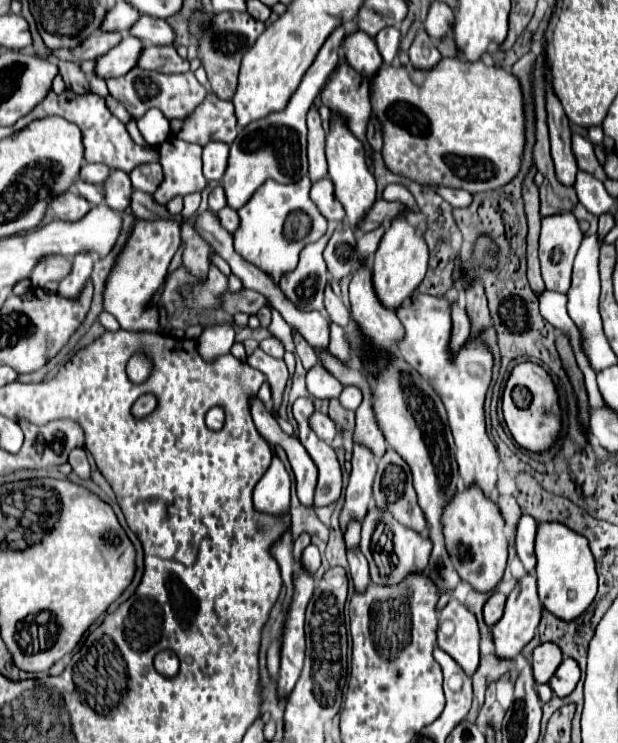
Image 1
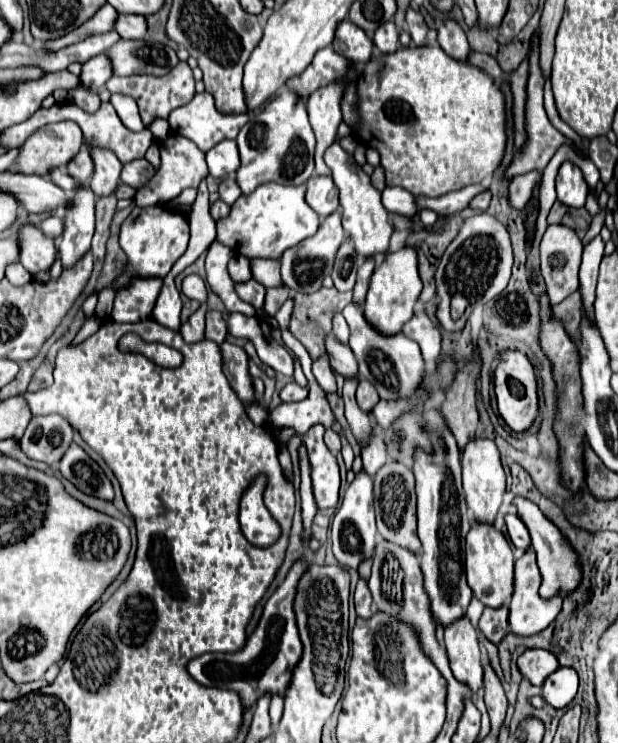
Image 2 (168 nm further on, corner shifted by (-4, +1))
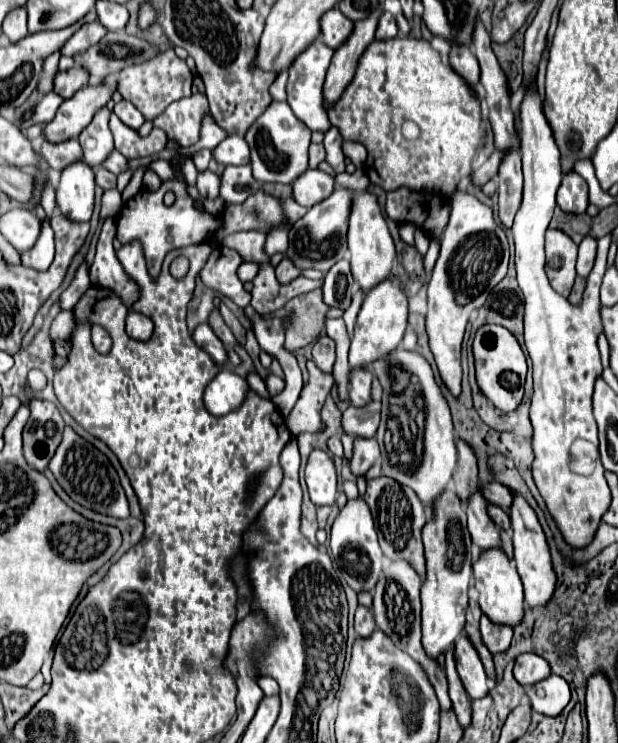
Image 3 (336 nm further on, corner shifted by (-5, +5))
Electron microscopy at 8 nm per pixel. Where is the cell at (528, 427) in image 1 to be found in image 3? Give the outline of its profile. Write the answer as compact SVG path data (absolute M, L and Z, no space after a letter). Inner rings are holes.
M482 325L476 331L474 343L472 343L472 353L474 353L474 365L476 365L476 383L478 383L480 391L486 395L488 401L494 403L496 409L514 411L522 401L524 389L508 391L498 383L498 377L504 371L514 371L520 375L520 379L526 377L526 359L524 359L524 353L522 353L516 337L508 329L504 329L502 325Z

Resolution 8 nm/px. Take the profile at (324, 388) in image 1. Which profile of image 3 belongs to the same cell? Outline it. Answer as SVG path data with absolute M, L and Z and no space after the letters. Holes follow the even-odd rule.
M322 335L316 339L314 343L314 349L312 349L312 359L314 363L324 371L324 373L330 373L332 371L332 365L334 365L334 359L336 359L336 345L334 341L328 337L328 335Z

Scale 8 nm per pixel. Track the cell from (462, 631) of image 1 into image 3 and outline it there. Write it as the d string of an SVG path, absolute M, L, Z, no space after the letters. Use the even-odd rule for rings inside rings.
M460 635L454 643L454 657L458 675L462 679L462 685L470 699L482 699L488 695L488 679L482 667L482 661L472 647L470 639L466 635Z

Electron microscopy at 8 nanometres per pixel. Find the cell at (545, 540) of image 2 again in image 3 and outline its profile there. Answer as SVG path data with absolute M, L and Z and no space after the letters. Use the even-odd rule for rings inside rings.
M490 481L490 483L480 485L480 491L488 503L494 503L494 505L502 507L504 511L508 511L508 507L512 503L512 493L506 485L502 485L498 481Z

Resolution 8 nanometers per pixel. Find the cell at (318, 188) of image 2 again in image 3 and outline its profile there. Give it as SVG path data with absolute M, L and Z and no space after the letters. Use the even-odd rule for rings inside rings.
M306 169L294 183L292 183L292 193L296 203L302 207L312 207L318 201L326 199L334 191L334 179L320 171L320 169Z

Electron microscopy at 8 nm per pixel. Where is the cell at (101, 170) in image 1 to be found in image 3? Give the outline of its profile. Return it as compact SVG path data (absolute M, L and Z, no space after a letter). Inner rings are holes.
M44 139L40 155L48 163L50 169L62 171L66 165L82 159L82 149L76 139L70 139L68 143L50 143Z

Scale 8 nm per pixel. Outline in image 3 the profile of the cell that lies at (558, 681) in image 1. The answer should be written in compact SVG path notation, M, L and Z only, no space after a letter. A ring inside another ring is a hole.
M550 675L538 681L536 685L532 685L528 689L528 697L530 697L532 711L556 717L570 701L570 687L562 677Z

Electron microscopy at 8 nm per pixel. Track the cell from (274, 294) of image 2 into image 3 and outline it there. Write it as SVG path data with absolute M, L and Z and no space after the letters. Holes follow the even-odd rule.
M282 259L280 263L278 263L278 267L276 267L276 277L278 277L278 281L280 283L290 283L294 279L296 279L299 274L301 274L300 269L298 269L290 259Z

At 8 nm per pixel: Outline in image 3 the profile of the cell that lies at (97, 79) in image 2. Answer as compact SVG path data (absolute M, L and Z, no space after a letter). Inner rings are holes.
M72 67L68 71L58 71L54 77L54 87L52 91L64 99L72 97L74 91L84 87L88 83L88 73L82 67Z

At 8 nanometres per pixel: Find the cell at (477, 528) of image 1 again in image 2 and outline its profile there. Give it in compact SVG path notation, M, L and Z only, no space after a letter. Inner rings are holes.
M473 523L465 537L465 573L473 595L487 607L509 603L513 593L513 551L509 541L491 523Z

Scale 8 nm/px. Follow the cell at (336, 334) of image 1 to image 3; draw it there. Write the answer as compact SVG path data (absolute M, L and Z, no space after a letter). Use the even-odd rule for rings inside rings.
M354 439L354 457L350 461L350 471L354 477L362 477L380 459L380 449L376 439Z

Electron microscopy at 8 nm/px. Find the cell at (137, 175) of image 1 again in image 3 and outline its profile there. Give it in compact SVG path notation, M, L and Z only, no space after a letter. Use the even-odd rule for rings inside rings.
M112 151L112 153L106 157L106 163L102 163L102 167L108 169L108 171L112 171L114 175L118 175L118 173L122 173L122 171L128 169L126 157L122 157L120 151Z

